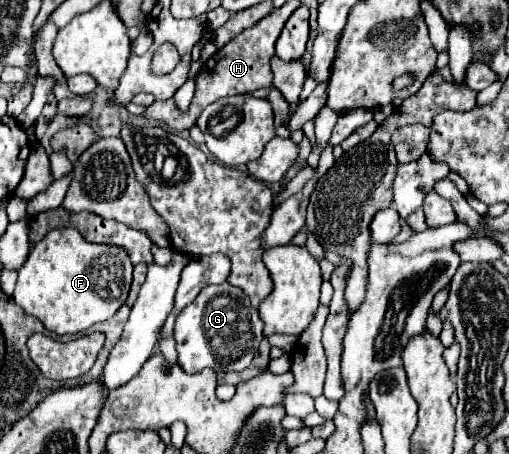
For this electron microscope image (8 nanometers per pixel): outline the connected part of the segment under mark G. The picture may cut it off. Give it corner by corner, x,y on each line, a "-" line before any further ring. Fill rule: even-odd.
230,283
204,287
190,307
178,315
178,323
174,325
178,365
188,373
198,373
204,367
214,371
242,371
252,363
264,339
262,329
264,323
258,311
250,307
250,299
242,295
242,289

